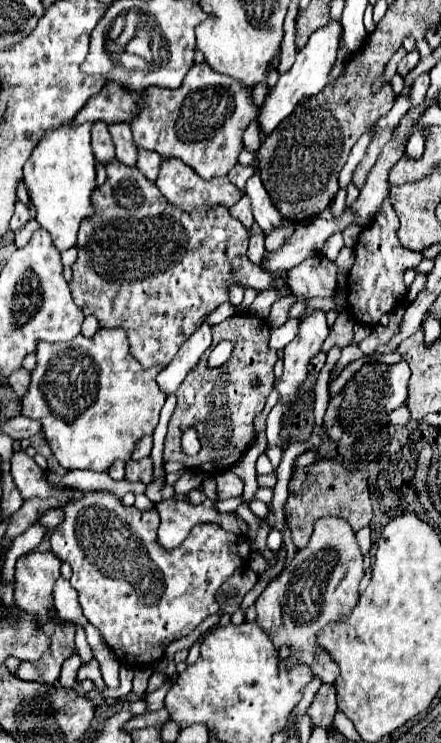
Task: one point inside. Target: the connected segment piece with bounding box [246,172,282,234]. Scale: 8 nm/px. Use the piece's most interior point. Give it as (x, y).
(267, 217)

